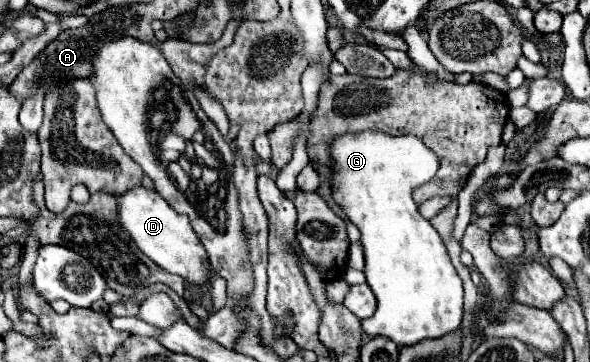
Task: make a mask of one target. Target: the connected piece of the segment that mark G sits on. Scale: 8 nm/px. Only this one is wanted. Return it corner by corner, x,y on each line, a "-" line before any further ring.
359,132
359,134
345,134
345,136
339,136
333,140
331,144
331,158
335,160
335,164
331,166
333,174
335,174
335,184
333,184
333,198
337,200
337,204
345,210
345,214
349,216
349,220
353,224
357,224
357,228
361,230
361,244
363,244
363,250
365,250
365,276
367,276
367,284
371,286
375,298
377,298
377,312
363,320
361,326
367,334
371,336
389,336
391,340
395,342
401,342
405,346
409,344
417,344
421,340
427,340
427,338
441,338
453,330
457,330
461,326
461,320
463,320
463,284
461,284
461,278
455,270
455,266
451,264
451,258
445,250
445,244
439,236
439,232
429,224
429,220
425,220
419,210
417,210
417,204
413,202
411,198
411,192
413,188
429,182
435,174
437,174
437,168
439,168
439,160
437,156
419,140
419,138
413,138
413,136
387,136
387,134
381,134
381,132

